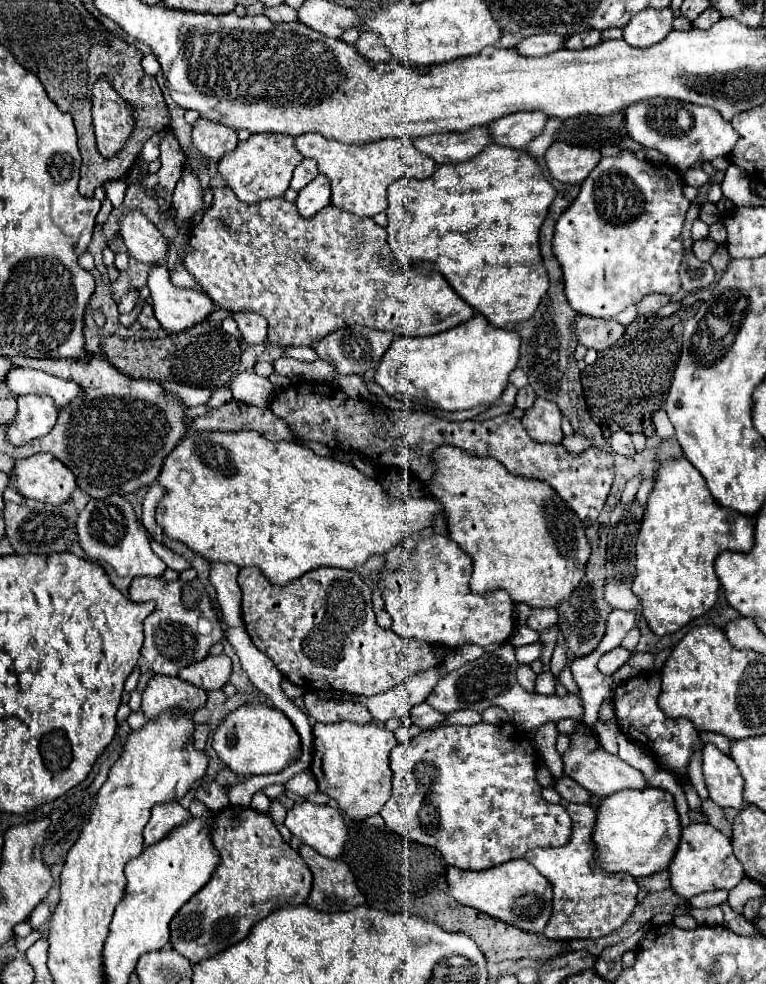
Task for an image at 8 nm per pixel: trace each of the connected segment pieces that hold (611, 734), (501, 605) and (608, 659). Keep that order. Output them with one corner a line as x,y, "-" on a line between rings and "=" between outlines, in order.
596,719
596,723
592,725
592,731
594,731
594,737
598,739
598,743
608,751
608,753
618,753
618,743
616,743
616,737
618,737
618,725
616,721
602,721
602,719
=
430,535
422,537
416,543
410,559
402,563
398,569
380,569
378,573
370,573
370,581
382,593
384,609
392,617
392,629
402,635
404,639
418,639
428,645
438,647
462,647
466,643
474,643
480,647
488,647
492,643
504,643
510,639
516,623
514,623
514,601
504,589
488,591
486,595
478,595
470,591
470,575
472,575
472,559
448,537
444,535
=
616,647
608,653
604,653
598,661
598,671
604,675
612,675
614,671
618,671
626,661
630,659
630,653
624,647

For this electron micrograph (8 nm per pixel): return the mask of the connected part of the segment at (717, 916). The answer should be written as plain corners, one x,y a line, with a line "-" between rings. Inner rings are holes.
688,905
688,909
690,909
692,917
694,917
700,925
718,925
718,923
722,923
722,917
724,917
724,913
722,913
720,907
710,907
710,909
692,909
692,907

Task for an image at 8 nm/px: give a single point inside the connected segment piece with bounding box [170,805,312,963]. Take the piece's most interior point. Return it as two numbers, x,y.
259,872

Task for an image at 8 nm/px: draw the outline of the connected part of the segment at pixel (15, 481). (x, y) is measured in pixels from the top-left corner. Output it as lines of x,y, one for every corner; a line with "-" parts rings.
36,453
14,463
12,485
24,499
60,505
70,499
76,479
54,455

